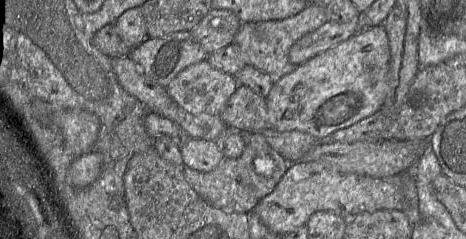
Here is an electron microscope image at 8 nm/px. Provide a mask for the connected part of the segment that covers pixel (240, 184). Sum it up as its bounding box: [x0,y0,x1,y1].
[184,132,289,213]

